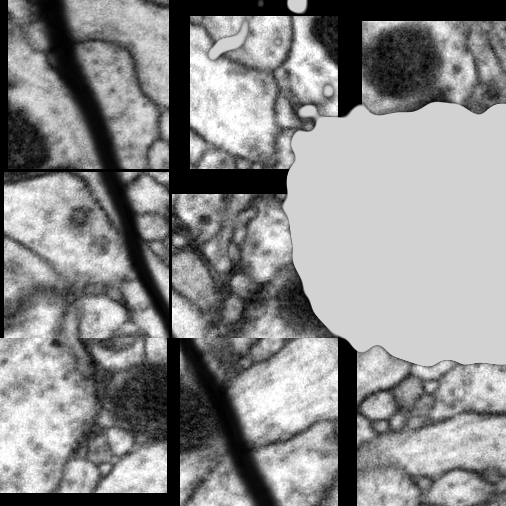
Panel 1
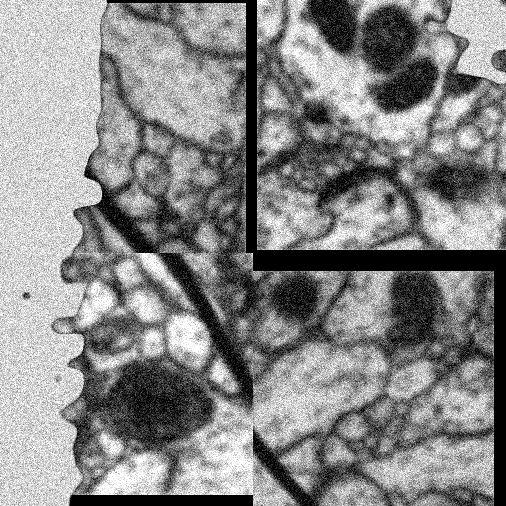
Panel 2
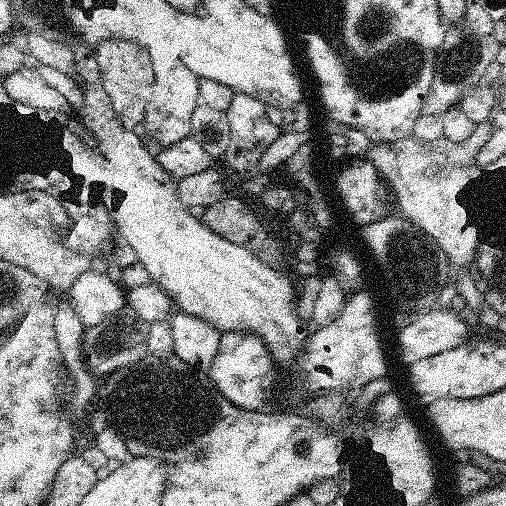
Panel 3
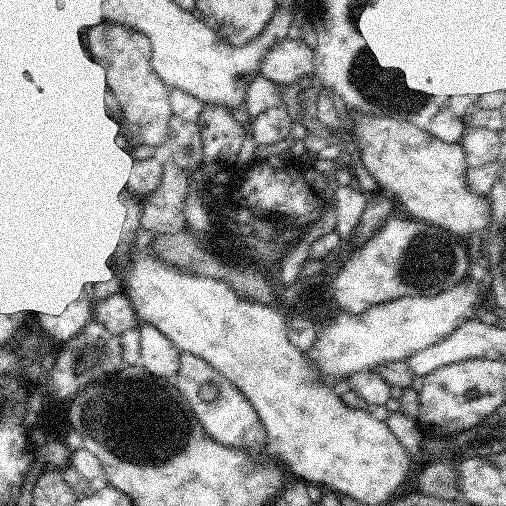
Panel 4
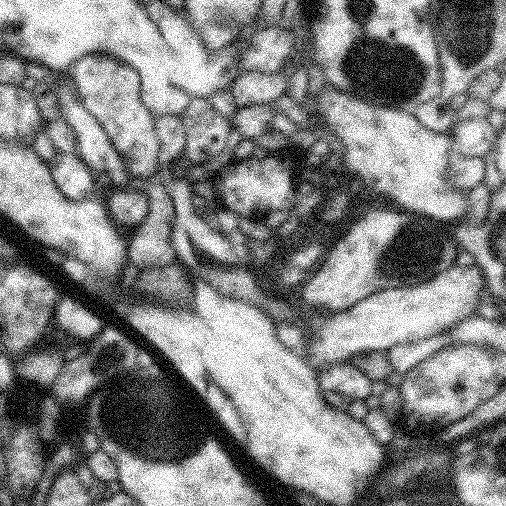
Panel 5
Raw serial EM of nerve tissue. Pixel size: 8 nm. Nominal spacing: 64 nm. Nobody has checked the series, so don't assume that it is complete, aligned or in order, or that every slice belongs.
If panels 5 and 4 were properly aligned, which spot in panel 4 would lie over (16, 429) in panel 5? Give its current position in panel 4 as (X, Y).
(0, 427)

